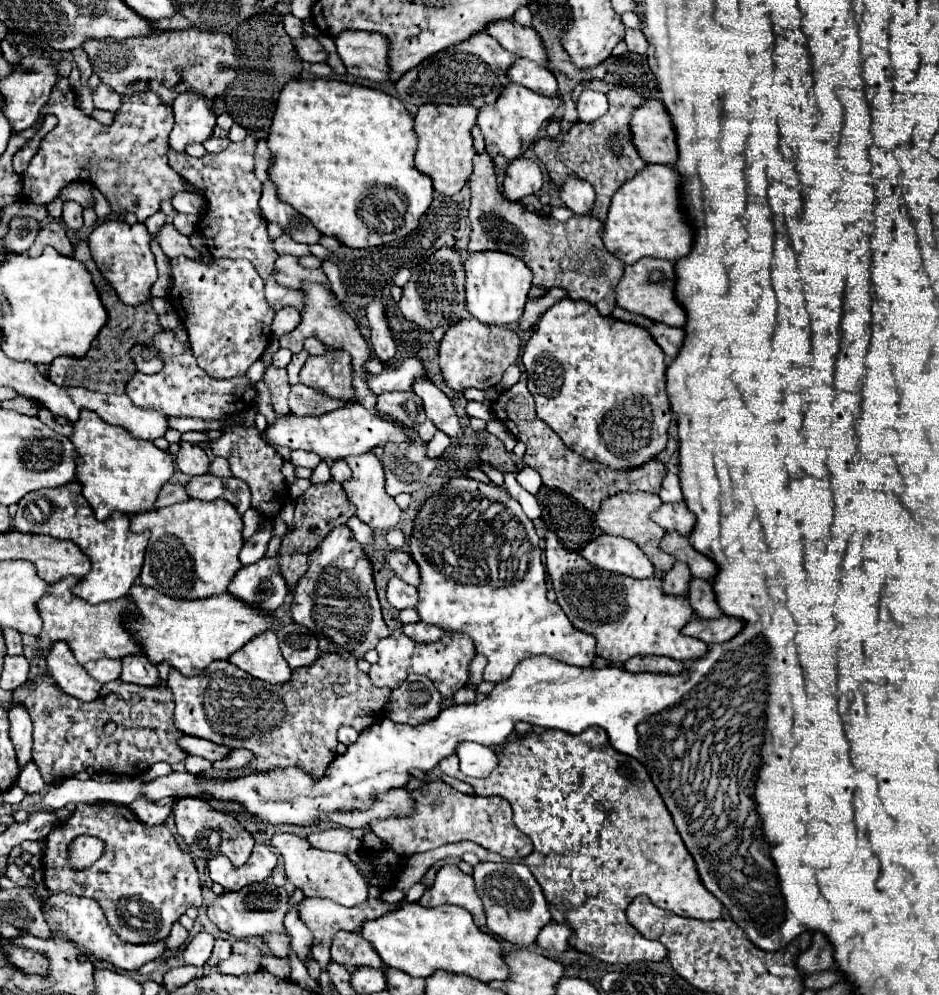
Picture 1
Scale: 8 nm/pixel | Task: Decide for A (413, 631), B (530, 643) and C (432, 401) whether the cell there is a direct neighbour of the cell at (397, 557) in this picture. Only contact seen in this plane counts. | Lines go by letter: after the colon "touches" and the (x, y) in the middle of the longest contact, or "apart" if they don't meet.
A: apart
B: touches (416, 566)
C: apart

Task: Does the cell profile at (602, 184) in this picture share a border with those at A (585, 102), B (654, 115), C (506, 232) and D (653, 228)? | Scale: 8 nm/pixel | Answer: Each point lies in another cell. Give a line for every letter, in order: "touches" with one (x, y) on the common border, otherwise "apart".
A: touches (600, 115)
B: touches (631, 135)
C: touches (596, 218)
D: touches (619, 187)

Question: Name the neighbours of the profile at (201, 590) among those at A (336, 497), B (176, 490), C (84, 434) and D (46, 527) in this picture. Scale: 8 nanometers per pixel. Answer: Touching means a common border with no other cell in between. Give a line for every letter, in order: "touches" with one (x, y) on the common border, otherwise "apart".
A: apart
B: touches (173, 504)
C: touches (142, 511)
D: touches (143, 558)

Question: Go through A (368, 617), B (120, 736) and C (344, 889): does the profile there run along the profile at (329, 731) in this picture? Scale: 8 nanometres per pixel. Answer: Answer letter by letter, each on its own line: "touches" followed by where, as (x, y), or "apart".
A: touches (339, 655)
B: touches (174, 708)
C: apart

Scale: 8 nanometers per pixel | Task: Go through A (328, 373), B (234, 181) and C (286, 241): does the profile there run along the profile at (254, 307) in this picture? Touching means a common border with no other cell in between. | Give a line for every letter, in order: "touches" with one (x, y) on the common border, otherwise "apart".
A: apart
B: touches (240, 257)
C: apart

